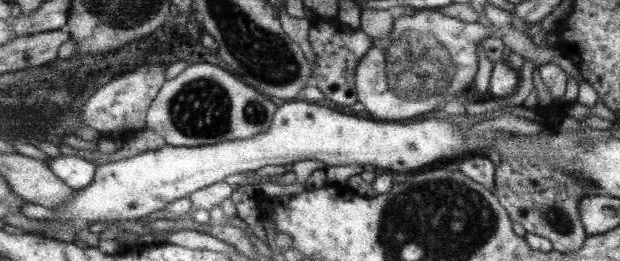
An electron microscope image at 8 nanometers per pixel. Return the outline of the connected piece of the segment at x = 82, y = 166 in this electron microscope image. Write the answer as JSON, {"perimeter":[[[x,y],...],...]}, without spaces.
{"perimeter":[[[59,155],[46,163],[52,172],[56,173],[59,179],[62,179],[73,189],[86,188],[94,180],[97,166],[88,162],[77,155]]]}

